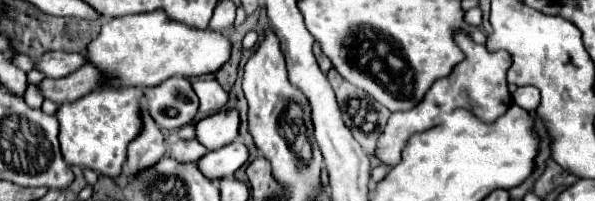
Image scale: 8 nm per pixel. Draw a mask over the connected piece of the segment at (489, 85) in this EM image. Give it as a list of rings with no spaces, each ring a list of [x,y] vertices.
[[[463,31],[455,33],[455,43],[463,51],[465,59],[461,63],[457,63],[447,77],[437,79],[419,105],[415,105],[409,111],[391,113],[383,133],[377,139],[377,147],[375,147],[375,159],[377,161],[391,165],[391,167],[397,165],[401,161],[401,149],[405,147],[407,139],[413,133],[419,133],[419,131],[425,131],[425,129],[439,125],[443,121],[443,115],[449,115],[455,109],[467,109],[483,123],[495,123],[509,109],[511,95],[507,91],[505,73],[511,67],[511,55],[507,51],[489,53],[483,45],[477,45]]]

